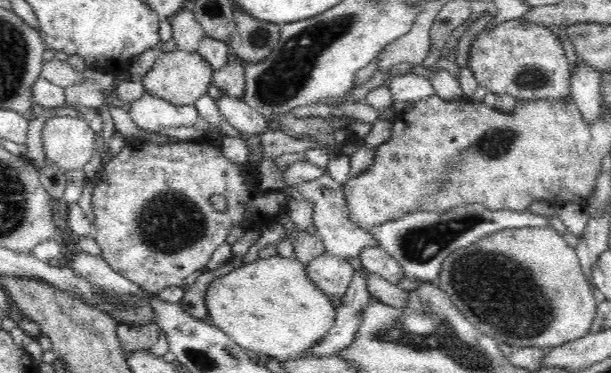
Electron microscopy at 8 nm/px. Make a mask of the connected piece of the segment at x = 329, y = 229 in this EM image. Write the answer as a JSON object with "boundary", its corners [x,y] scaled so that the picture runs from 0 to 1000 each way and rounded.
{"boundary":[[[537,458],[517,483],[480,496],[478,507],[484,512],[486,534],[506,536],[512,547],[511,603],[517,609],[520,635],[527,641],[535,681],[576,702],[578,694],[591,692],[596,668],[620,660],[604,622],[571,592],[560,493],[545,483]]]}

